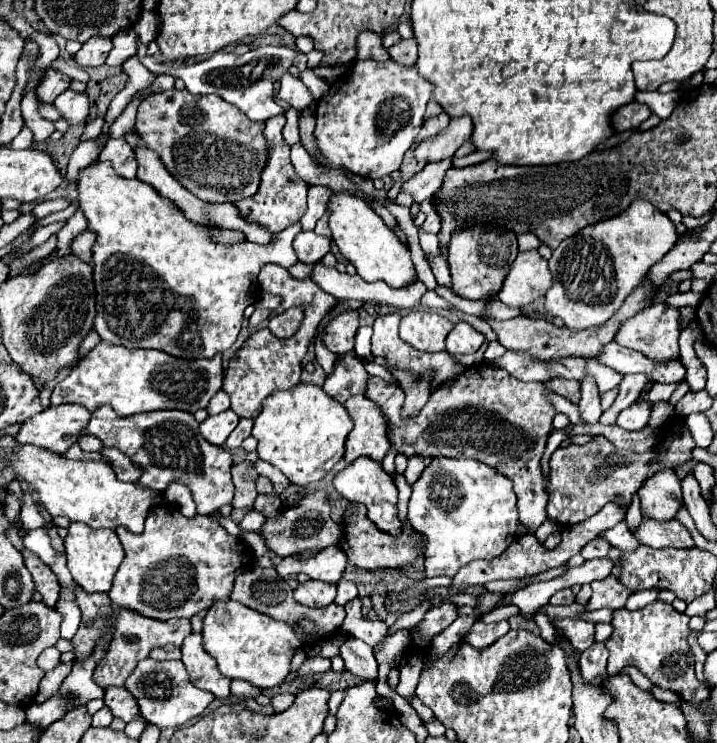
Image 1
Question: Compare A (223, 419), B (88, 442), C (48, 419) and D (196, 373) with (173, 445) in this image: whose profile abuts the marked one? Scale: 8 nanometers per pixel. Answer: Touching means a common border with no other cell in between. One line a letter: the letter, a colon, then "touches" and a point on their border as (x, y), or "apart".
A: touches (206, 439)
B: touches (95, 436)
C: touches (86, 424)
D: touches (141, 412)

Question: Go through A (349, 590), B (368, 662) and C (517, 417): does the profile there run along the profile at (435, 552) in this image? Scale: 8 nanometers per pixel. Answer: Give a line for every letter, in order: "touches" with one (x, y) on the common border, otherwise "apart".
A: apart
B: apart
C: touches (491, 467)

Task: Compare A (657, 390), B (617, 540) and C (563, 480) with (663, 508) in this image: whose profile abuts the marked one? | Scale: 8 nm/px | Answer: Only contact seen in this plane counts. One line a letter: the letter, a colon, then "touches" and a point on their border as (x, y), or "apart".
A: apart
B: apart
C: touches (654, 474)

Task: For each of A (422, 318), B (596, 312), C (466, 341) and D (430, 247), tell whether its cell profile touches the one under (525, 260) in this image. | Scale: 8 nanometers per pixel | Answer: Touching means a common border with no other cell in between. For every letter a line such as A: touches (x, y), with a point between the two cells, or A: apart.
A: apart
B: touches (551, 277)
C: apart
D: apart

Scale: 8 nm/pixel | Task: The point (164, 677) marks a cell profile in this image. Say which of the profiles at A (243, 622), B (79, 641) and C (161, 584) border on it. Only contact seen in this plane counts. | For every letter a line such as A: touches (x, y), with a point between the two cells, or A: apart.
A: apart
B: touches (134, 669)
C: apart

